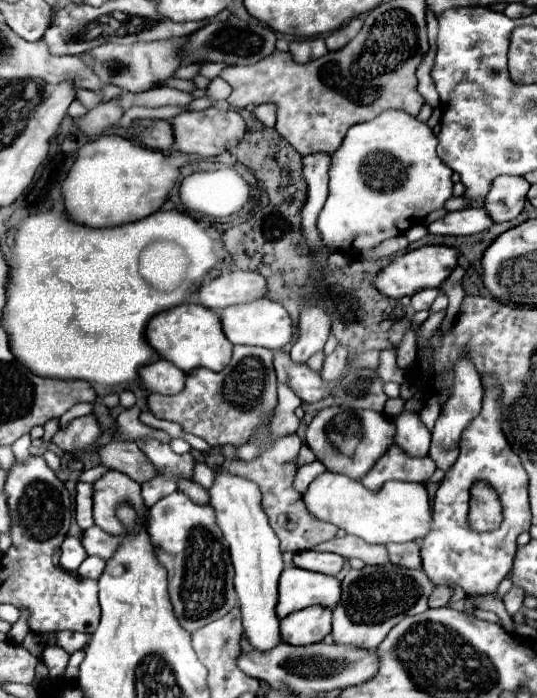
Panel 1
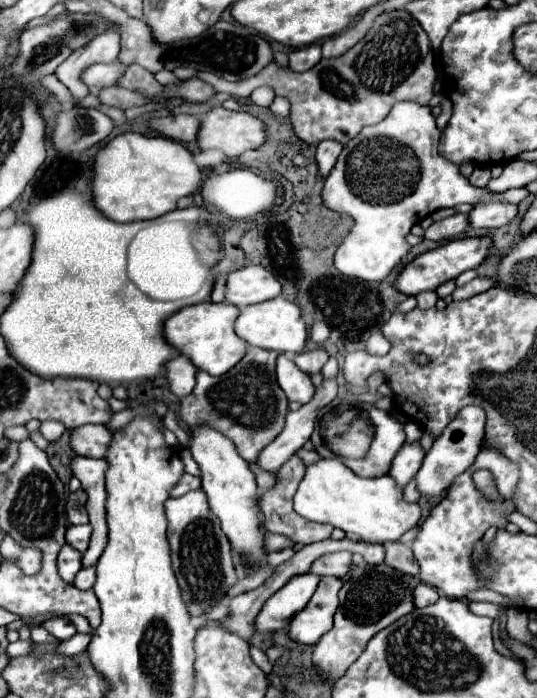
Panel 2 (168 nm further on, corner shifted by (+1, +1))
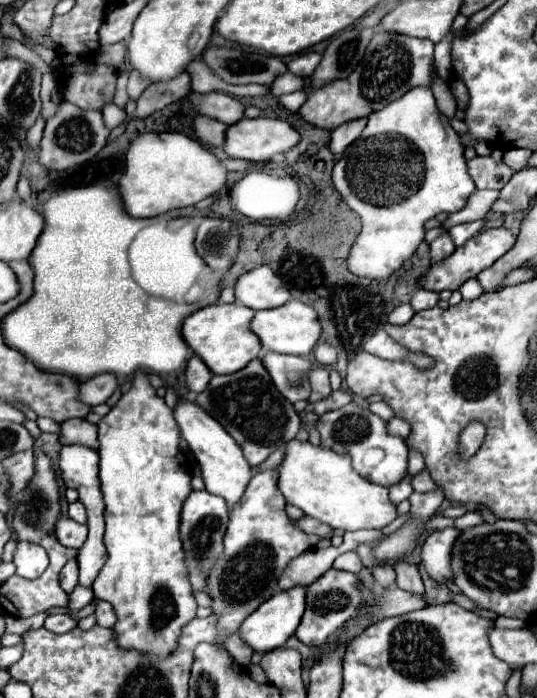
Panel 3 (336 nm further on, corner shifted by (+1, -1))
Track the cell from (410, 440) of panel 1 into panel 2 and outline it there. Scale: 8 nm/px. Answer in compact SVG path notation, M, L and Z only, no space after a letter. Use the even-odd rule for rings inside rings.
M404 444L400 454L394 458L392 462L392 470L388 472L396 484L400 488L404 488L418 472L418 468L422 466L422 460L424 460L424 450L420 448L420 444Z

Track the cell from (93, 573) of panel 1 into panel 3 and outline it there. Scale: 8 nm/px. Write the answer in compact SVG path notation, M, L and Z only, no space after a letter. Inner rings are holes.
M78 584L78 586L74 588L74 592L70 594L70 604L68 604L68 610L76 612L76 610L80 610L80 608L88 606L92 600L94 600L92 590L90 590L90 588L84 588L84 586L80 586L80 584Z

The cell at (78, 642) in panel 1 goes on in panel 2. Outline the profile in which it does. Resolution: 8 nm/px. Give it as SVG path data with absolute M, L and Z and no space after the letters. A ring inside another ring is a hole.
M52 618L52 620L46 620L42 626L58 640L68 640L76 634L76 628L68 618Z

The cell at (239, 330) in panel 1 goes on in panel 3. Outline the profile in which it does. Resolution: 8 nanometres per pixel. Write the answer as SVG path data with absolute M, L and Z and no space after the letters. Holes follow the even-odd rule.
M290 300L288 304L280 308L270 308L270 310L260 310L254 314L252 332L260 338L262 350L264 352L280 352L280 354L298 354L298 356L308 356L314 348L314 344L320 338L320 322L318 314L314 312L312 306L300 302L300 300Z

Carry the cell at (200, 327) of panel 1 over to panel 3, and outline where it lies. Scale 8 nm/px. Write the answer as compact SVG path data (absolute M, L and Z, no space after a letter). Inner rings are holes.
M212 304L206 306L192 316L188 316L182 324L182 336L186 344L200 356L212 374L232 374L242 370L250 360L260 354L260 340L248 330L248 322L252 320L254 310L242 304Z

